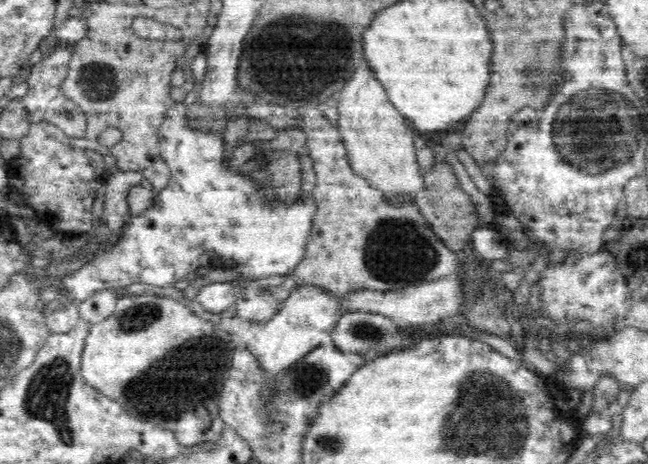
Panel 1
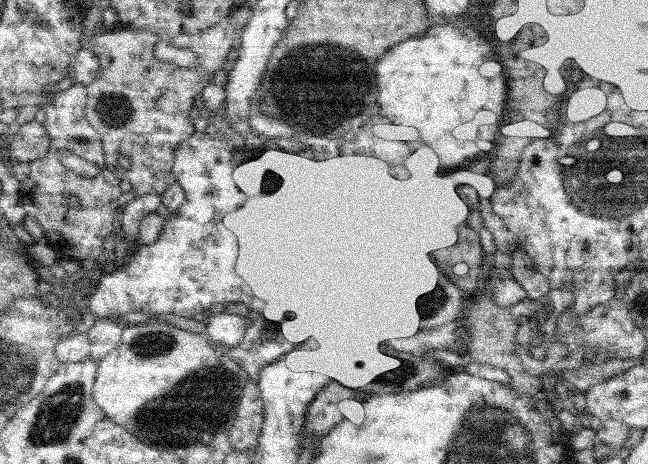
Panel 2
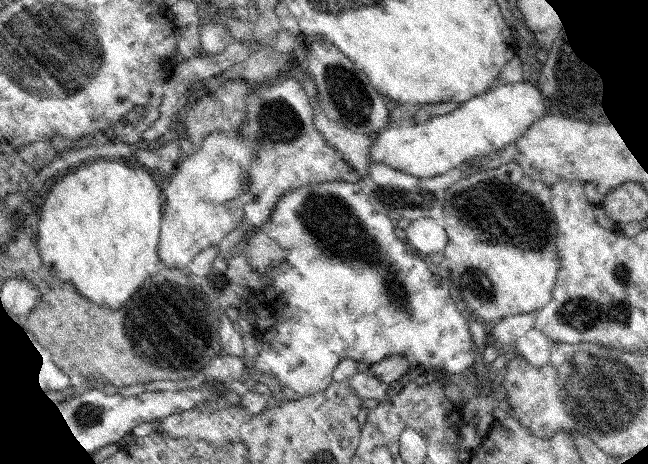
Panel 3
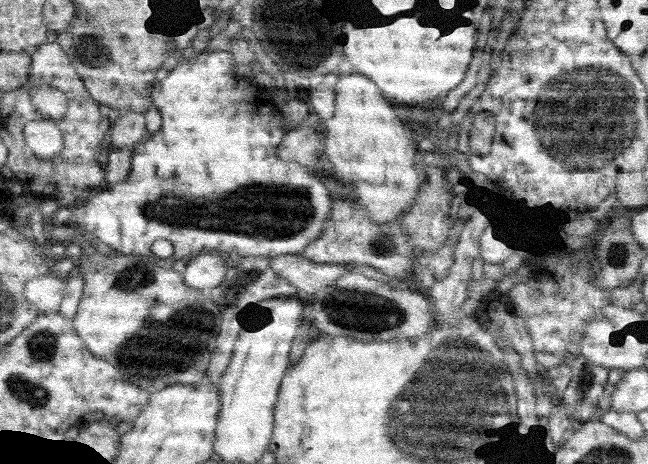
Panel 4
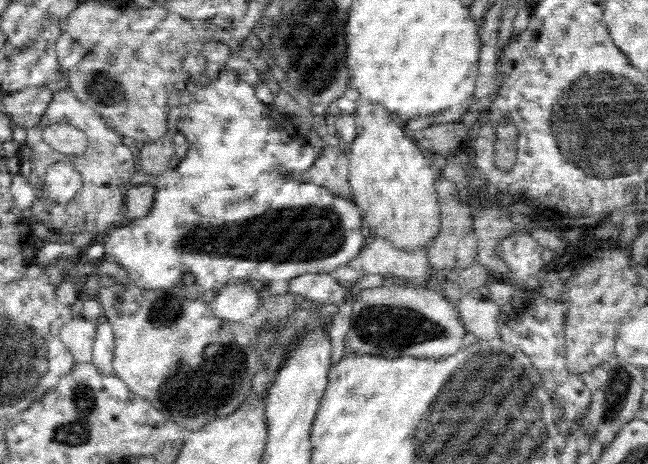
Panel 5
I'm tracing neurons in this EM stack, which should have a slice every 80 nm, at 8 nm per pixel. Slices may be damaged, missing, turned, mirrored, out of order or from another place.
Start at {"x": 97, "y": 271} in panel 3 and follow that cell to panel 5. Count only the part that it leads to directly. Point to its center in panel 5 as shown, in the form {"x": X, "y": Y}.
{"x": 415, "y": 49}

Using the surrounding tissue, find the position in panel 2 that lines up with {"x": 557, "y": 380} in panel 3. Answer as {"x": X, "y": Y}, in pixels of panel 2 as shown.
{"x": 31, "y": 348}

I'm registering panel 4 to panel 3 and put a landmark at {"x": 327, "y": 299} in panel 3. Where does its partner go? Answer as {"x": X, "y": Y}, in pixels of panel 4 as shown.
{"x": 215, "y": 161}

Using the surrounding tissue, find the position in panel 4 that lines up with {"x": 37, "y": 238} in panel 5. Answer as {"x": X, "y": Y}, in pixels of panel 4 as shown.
{"x": 14, "y": 195}

